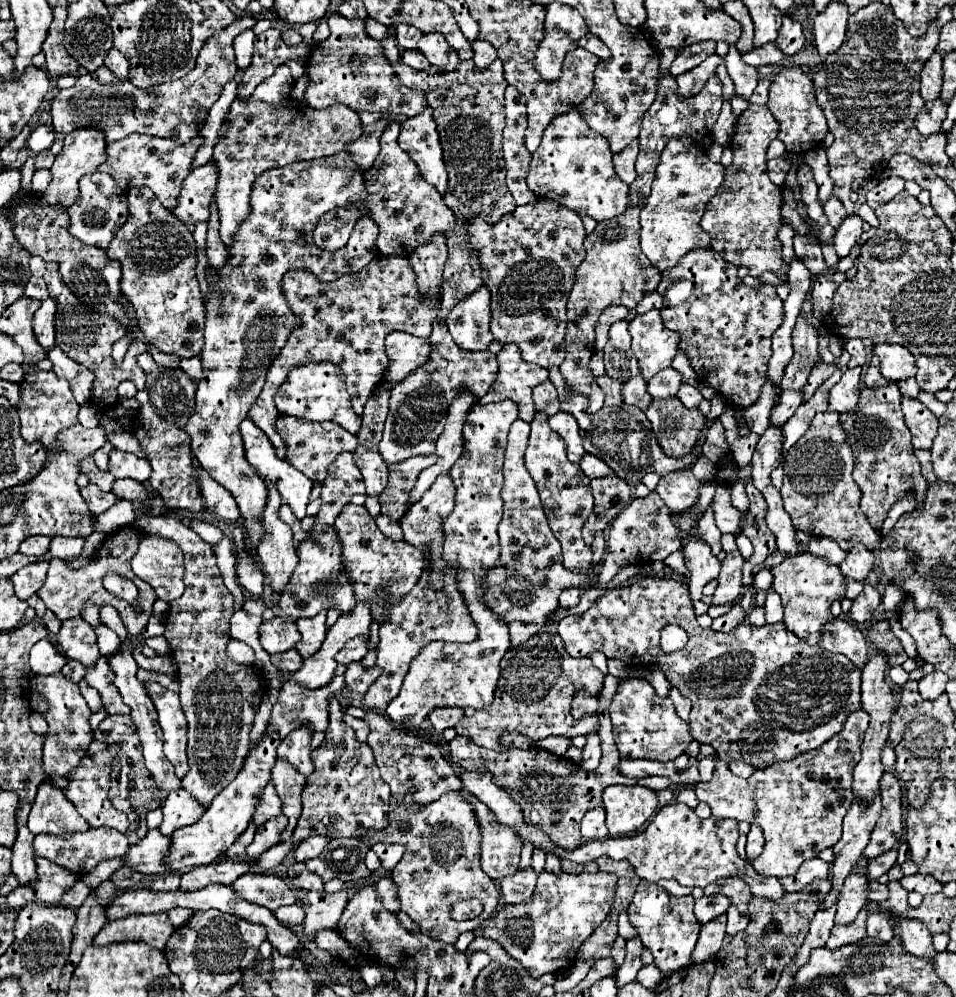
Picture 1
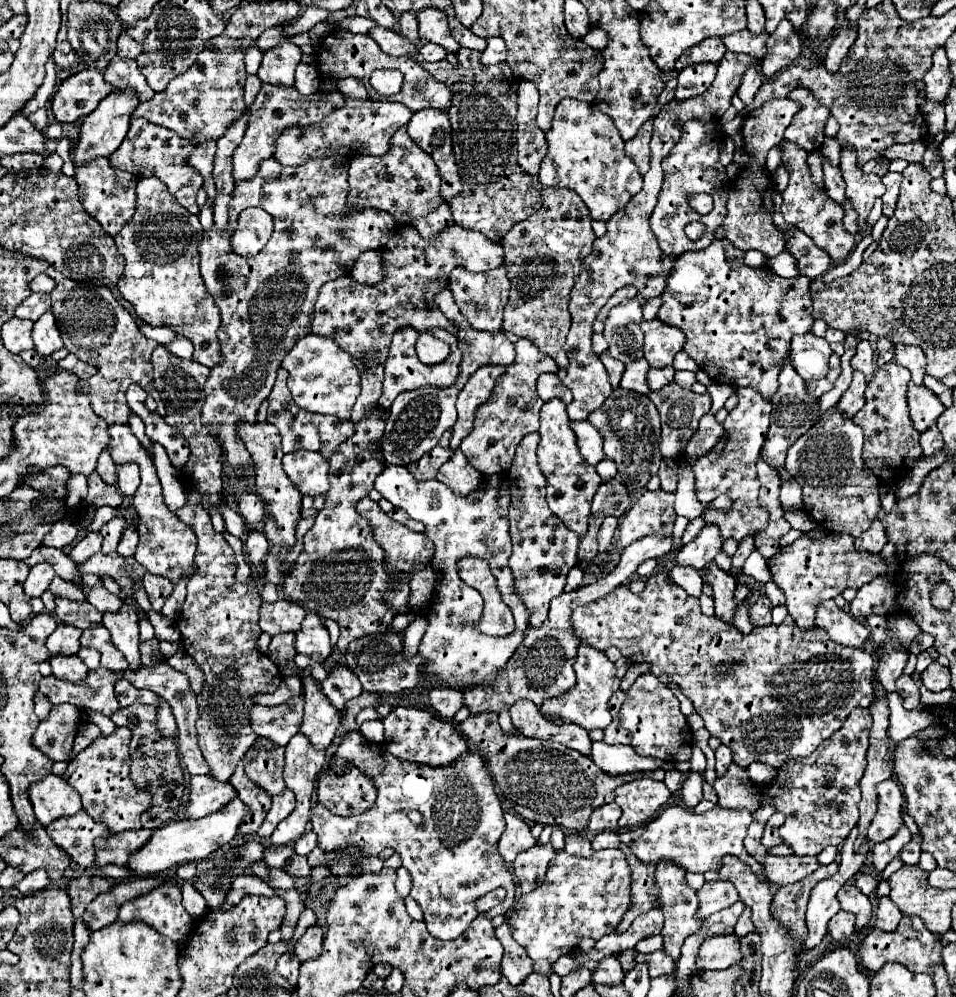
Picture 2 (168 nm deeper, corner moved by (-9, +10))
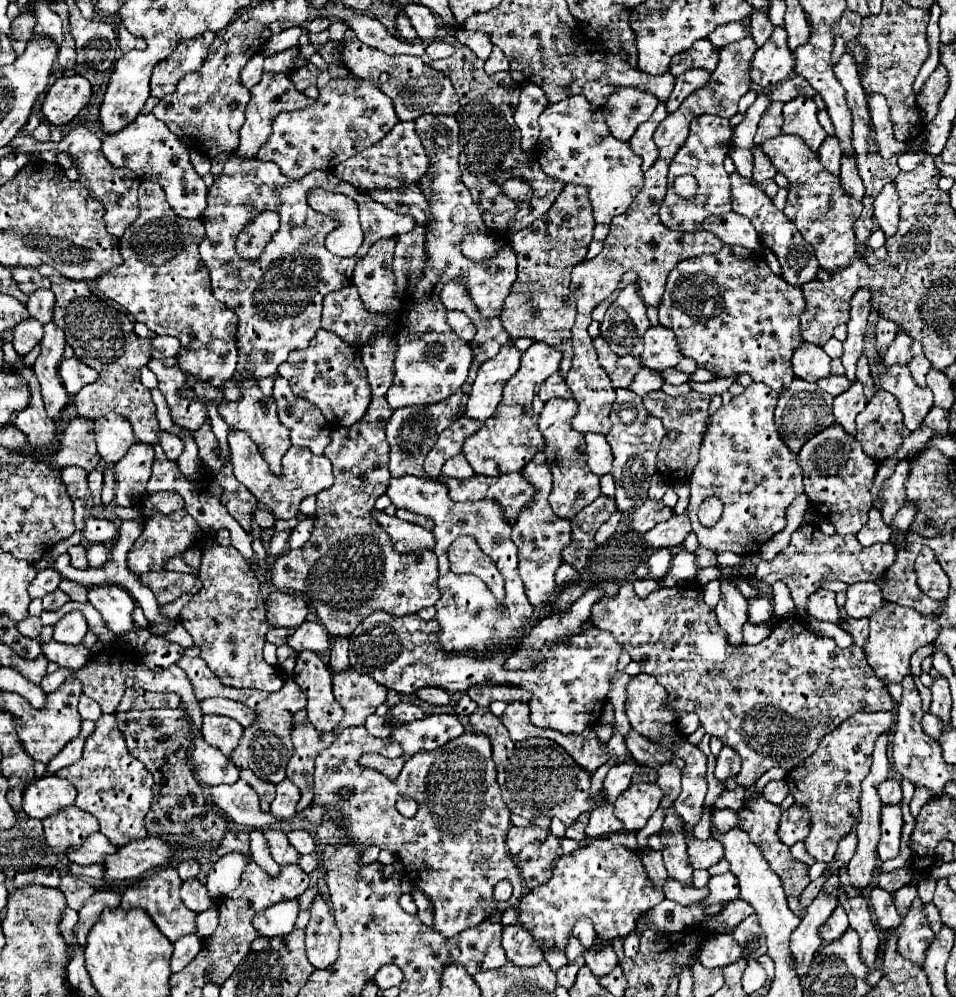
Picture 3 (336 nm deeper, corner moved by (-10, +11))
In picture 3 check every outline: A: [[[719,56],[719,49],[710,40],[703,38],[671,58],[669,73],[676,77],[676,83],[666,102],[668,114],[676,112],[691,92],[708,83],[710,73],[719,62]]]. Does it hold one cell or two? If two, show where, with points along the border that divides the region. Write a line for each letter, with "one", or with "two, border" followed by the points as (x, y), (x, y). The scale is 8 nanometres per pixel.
A: two, border (709, 73), (705, 69), (692, 68), (676, 77)

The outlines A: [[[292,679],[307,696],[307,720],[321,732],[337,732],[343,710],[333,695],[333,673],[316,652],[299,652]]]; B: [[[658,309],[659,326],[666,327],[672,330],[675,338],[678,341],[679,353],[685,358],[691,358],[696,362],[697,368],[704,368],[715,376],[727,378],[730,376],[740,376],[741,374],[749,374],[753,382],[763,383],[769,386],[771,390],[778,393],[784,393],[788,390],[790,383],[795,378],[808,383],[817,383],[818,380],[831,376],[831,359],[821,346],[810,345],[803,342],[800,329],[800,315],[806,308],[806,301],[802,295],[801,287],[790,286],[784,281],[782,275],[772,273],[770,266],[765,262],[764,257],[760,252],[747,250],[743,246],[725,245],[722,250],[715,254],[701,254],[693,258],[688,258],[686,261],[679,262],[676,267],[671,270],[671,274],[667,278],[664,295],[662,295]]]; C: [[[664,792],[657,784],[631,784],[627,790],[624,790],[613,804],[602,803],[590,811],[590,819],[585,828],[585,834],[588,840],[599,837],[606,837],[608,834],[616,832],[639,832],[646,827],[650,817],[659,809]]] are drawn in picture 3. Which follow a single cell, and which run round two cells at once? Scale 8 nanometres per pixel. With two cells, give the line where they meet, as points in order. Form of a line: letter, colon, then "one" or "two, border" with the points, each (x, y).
A: one
B: two, border (803, 342), (793, 352), (791, 357), (791, 369), (795, 376)
C: two, border (613, 804), (613, 814), (622, 822), (624, 830)

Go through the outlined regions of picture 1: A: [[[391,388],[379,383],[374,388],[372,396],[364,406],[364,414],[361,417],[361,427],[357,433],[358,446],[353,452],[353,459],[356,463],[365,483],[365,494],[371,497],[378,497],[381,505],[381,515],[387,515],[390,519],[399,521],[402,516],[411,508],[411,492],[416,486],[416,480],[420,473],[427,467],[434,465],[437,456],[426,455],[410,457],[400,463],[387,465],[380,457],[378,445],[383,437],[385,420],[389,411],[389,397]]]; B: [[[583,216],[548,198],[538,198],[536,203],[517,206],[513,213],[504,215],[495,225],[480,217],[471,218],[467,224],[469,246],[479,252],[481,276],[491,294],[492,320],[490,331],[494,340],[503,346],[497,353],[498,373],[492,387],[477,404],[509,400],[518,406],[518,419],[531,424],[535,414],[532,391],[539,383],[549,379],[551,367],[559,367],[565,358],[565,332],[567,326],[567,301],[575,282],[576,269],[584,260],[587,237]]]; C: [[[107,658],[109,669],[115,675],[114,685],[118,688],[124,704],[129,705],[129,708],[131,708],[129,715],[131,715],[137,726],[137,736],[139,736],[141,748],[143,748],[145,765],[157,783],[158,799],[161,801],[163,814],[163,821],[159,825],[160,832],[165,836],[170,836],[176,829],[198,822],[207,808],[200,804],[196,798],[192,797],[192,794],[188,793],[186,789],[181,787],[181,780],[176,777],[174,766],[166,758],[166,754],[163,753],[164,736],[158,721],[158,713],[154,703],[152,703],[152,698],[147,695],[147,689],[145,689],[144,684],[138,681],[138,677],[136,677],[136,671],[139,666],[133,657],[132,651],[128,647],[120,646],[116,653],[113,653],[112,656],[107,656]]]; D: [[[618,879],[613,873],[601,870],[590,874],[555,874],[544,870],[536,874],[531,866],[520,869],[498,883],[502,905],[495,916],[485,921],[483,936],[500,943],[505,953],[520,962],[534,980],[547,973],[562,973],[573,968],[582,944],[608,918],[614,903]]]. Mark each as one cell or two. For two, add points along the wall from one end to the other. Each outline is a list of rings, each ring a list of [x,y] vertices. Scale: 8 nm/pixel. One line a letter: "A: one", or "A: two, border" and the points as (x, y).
A: two, border (389, 466), (387, 469), (387, 483), (377, 496)
B: two, border (503, 346), (513, 343), (525, 360), (538, 364), (548, 370)
C: two, border (180, 785), (174, 791), (171, 791), (161, 802)
D: two, border (537, 874), (533, 892), (526, 899), (519, 903), (502, 903)

